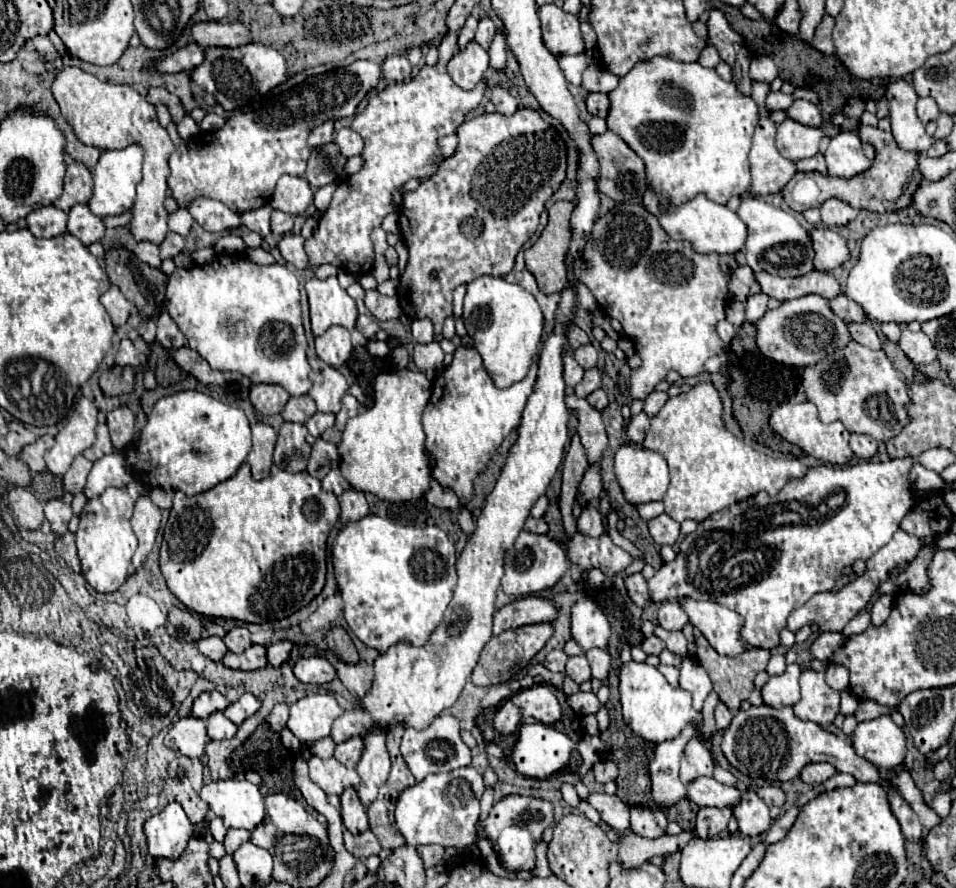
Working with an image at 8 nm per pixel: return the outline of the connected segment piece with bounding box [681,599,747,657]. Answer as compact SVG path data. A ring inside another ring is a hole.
M685 599L681 605L689 615L689 621L703 633L719 655L737 657L747 651L747 643L741 637L743 617L739 613L713 601Z

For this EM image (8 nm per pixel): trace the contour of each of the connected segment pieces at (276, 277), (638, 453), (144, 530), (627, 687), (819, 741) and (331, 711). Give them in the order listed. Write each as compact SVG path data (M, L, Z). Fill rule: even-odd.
M217 255L211 263L205 265L193 265L189 269L175 269L175 273L169 277L167 283L167 313L173 317L173 321L177 323L177 327L181 327L183 335L187 337L187 345L191 349L195 349L203 359L207 359L207 363L213 369L219 371L239 371L241 375L249 377L251 383L277 383L281 387L285 387L285 391L289 391L291 397L299 397L309 393L309 389L313 387L311 379L309 379L309 363L307 363L307 341L305 341L305 331L303 331L303 323L301 323L301 305L299 305L299 281L295 277L295 273L291 273L285 265L273 263L273 265L255 265L251 261L247 261L241 255Z
M623 443L615 453L615 475L617 481L625 493L625 499L633 505L637 503L649 503L649 501L661 501L669 487L669 469L667 461L661 453L645 449L637 443Z
M147 495L139 497L135 503L135 513L131 517L133 531L139 539L139 547L133 555L133 567L141 567L147 553L155 545L159 523L161 523L161 509Z
M625 663L621 667L621 681L619 681L619 693L621 693L621 705L623 705L623 717L625 723L651 743L663 743L671 741L681 735L681 731L687 725L697 727L697 737L707 743L707 739L701 733L703 727L703 715L693 709L689 691L681 687L671 687L667 679L657 671L657 667L649 667L645 663Z
M767 705L749 707L747 711L739 711L731 725L723 733L721 749L729 763L739 769L745 775L745 769L749 771L751 779L767 779L767 781L791 781L799 777L801 769L809 763L829 761L835 765L841 773L851 773L863 783L881 783L883 777L879 775L877 767L869 763L867 759L861 759L853 747L833 733L825 731L821 725L811 721L801 721L795 717L791 707L773 709Z
M305 695L291 705L291 717L287 727L303 743L319 741L331 733L331 725L341 713L343 709L333 695Z

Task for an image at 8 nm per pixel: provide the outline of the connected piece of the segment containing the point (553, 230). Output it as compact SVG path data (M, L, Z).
M555 201L549 207L549 223L543 229L541 237L535 241L533 247L529 247L525 251L525 267L527 271L531 271L537 279L537 285L543 293L559 293L565 285L567 285L567 267L565 267L565 255L567 255L567 247L569 247L569 239L571 239L571 231L569 231L569 217L573 211L573 203L569 201Z

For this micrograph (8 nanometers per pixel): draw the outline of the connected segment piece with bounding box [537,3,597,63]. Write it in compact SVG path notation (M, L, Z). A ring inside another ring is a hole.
M555 3L541 5L537 13L539 13L539 21L541 21L543 43L551 53L563 53L563 55L587 53L587 57L593 63L593 57L597 57L597 51L595 49L585 51L579 21L577 21L575 15L565 13Z

